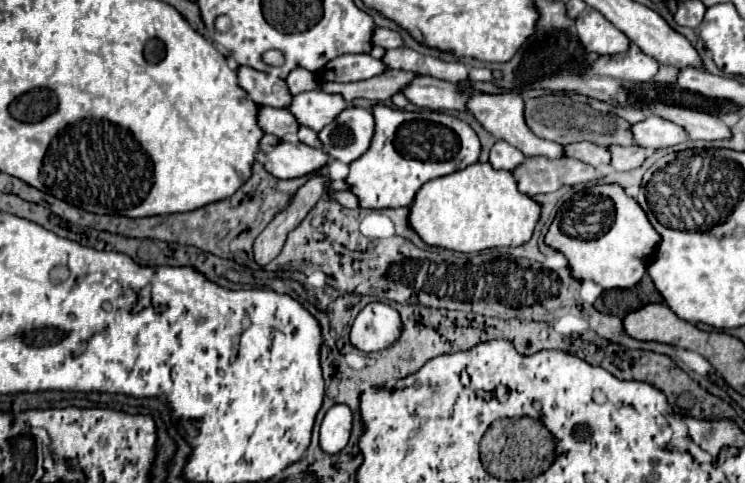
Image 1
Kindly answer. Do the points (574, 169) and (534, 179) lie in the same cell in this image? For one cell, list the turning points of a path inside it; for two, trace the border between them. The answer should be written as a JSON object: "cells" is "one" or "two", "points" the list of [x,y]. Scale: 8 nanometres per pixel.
{"cells":"one","points":[[554,172]]}

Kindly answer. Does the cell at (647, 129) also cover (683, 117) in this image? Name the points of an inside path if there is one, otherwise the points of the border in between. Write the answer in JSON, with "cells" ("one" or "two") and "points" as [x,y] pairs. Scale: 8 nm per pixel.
{"cells":"two","points":[[650,108],[658,116],[670,120],[670,122],[674,122],[674,124],[685,129],[688,138]]}

